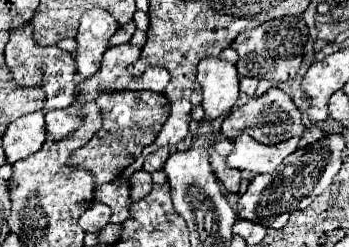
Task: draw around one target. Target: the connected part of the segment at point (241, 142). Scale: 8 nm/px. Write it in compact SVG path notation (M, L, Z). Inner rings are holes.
M243 133L233 143L235 149L227 157L227 165L257 175L257 173L271 173L287 155L291 155L291 151L295 151L299 145L299 137L287 139L273 147L273 145L259 145L255 139Z

